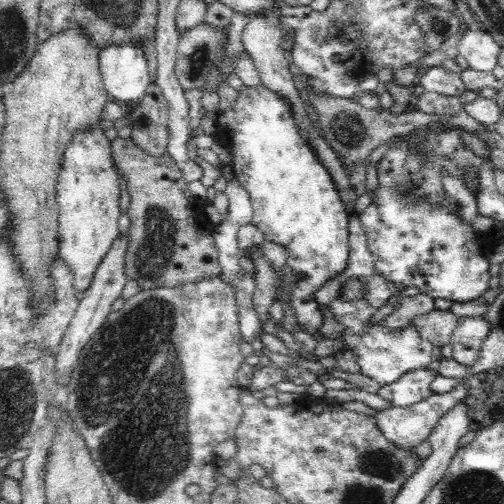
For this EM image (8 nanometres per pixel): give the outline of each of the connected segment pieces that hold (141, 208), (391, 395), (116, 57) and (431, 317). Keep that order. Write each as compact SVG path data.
M112 135L112 155L114 164L122 172L131 197L127 215L130 219L128 228L128 250L125 256L125 276L136 281L141 290L152 288L174 288L180 284L196 284L198 281L216 277L223 279L219 252L212 234L199 229L198 222L206 220L203 212L206 200L190 193L188 181L183 178L181 169L166 152L162 157L152 157L140 150L132 138L123 140Z
M428 368L404 372L396 382L381 386L376 394L386 399L392 407L412 406L433 393L430 383L436 376L437 371Z
M132 41L108 45L100 51L99 65L111 100L128 107L146 94L152 78L140 45Z
M434 309L432 312L414 317L411 324L422 339L434 346L442 347L449 344L450 335L454 332L460 317L450 310Z

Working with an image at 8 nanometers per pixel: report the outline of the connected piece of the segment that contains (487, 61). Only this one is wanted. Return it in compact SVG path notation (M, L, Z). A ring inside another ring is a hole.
M468 28L462 34L457 50L471 69L478 72L492 72L500 54L500 45L485 30L474 31Z

